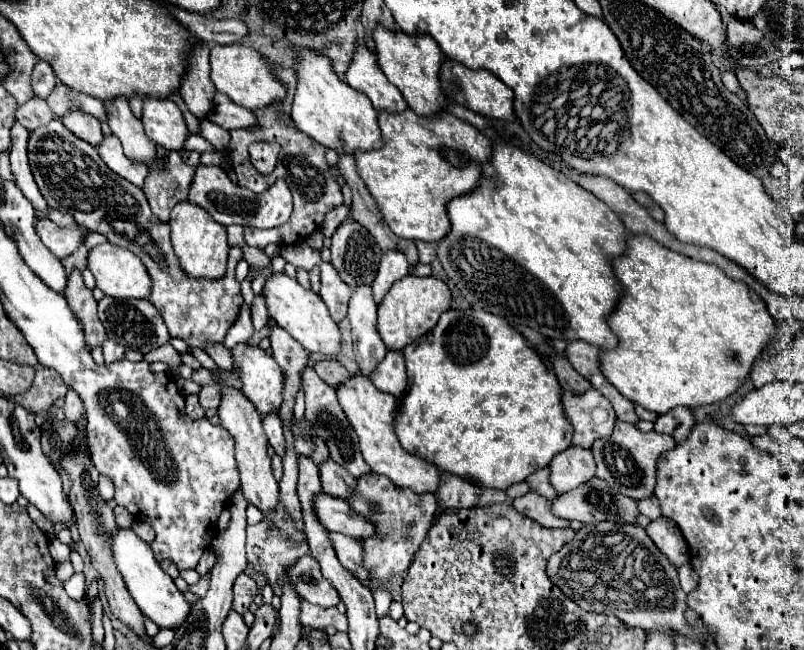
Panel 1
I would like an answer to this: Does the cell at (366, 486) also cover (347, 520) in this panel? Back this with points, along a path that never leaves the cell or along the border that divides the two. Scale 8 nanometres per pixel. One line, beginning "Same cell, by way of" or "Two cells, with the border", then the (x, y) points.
Two cells, with the border (344, 498), (346, 504), (359, 517), (364, 517), (367, 521), (370, 521), (370, 524), (374, 525), (373, 535), (360, 540)

